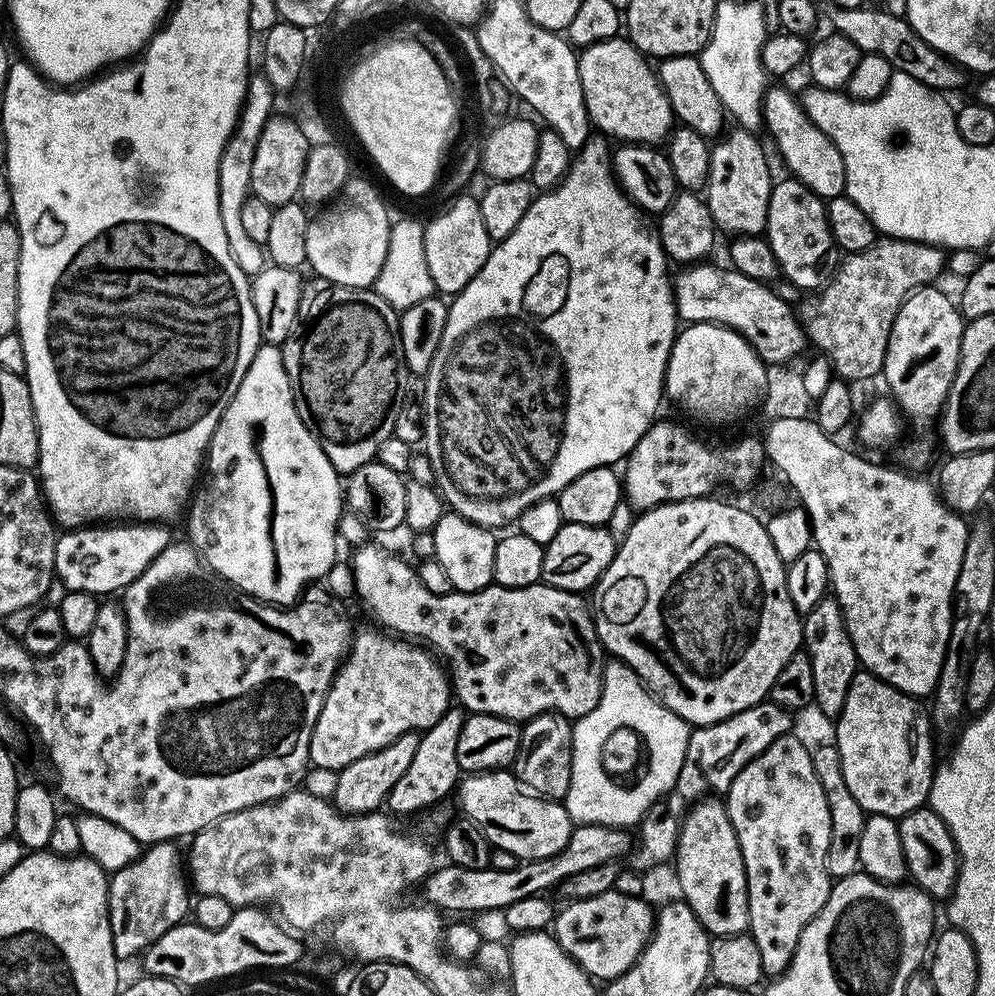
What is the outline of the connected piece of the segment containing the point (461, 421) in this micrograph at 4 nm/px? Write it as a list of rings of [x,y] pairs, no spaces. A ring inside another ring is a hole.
[[[590,138],[582,145],[573,155],[572,164],[563,180],[549,192],[539,193],[533,199],[530,210],[526,210],[526,215],[522,217],[522,222],[518,222],[515,230],[493,247],[482,270],[478,270],[478,274],[470,278],[470,282],[461,292],[451,297],[446,330],[442,330],[442,342],[423,377],[423,455],[428,456],[433,466],[439,465],[441,436],[456,447],[456,452],[462,459],[472,460],[476,467],[473,472],[468,472],[466,461],[453,462],[448,484],[456,492],[445,491],[442,499],[451,511],[483,528],[500,530],[503,524],[508,524],[511,520],[512,523],[519,521],[526,506],[555,497],[566,486],[570,486],[570,482],[574,482],[578,474],[586,474],[586,470],[619,465],[658,416],[656,407],[659,406],[660,396],[662,400],[664,392],[664,371],[668,368],[668,355],[672,353],[672,344],[678,335],[674,284],[670,279],[670,272],[668,276],[670,261],[664,254],[657,229],[653,225],[651,228],[643,220],[645,217],[641,209],[617,183],[613,173],[613,157],[610,155],[610,147],[608,148],[609,141],[599,139]],[[563,364],[564,384],[556,373]]]

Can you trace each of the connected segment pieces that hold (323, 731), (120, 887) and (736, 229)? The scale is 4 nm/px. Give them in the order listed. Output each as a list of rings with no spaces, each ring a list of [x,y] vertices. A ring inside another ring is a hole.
[[[371,627],[364,628],[361,632],[359,629],[353,635],[348,655],[336,669],[336,677],[332,679],[332,684],[324,695],[324,705],[310,738],[308,759],[311,767],[329,768],[339,773],[340,769],[350,766],[350,762],[382,750],[382,746],[390,746],[390,742],[394,742],[402,734],[423,733],[425,728],[434,726],[434,722],[438,722],[438,718],[442,718],[442,714],[446,714],[453,703],[454,693],[449,673],[427,647],[389,634],[379,627]]]
[[[172,842],[153,844],[130,866],[111,873],[108,881],[108,917],[117,957],[139,957],[166,930],[185,923],[190,912],[190,884],[182,867],[182,852]]]
[[[739,126],[733,129],[733,132],[725,131],[711,145],[708,153],[708,209],[721,233],[729,232],[729,237],[732,238],[758,236],[768,227],[768,207],[774,175],[772,176],[772,168],[768,165],[768,156],[760,145],[760,136]]]

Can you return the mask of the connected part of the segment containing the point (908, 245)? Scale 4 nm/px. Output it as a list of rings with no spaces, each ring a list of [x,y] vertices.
[[[880,238],[864,252],[845,255],[839,261],[836,273],[819,294],[805,295],[808,297],[801,302],[800,308],[798,304],[798,319],[804,327],[804,335],[811,347],[813,344],[815,351],[832,363],[833,373],[839,379],[857,382],[868,380],[871,376],[879,377],[883,373],[886,346],[898,310],[904,305],[909,292],[915,292],[917,288],[931,285],[935,281],[932,279],[944,268],[944,256],[945,249],[934,244]]]

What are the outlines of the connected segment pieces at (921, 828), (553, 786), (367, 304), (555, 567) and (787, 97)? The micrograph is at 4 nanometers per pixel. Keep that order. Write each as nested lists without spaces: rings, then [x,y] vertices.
[[[925,806],[899,817],[898,823],[902,836],[902,854],[906,854],[911,883],[931,896],[933,901],[947,901],[956,890],[956,879],[960,873],[960,852],[946,822],[938,818],[931,806]]]
[[[543,712],[523,721],[514,772],[525,789],[544,797],[545,800],[563,801],[564,795],[570,790],[572,726],[573,721],[569,717],[557,712]]]
[[[315,283],[304,284],[304,292],[300,296],[296,321],[290,330],[290,334],[285,338],[280,353],[282,354],[282,362],[286,366],[286,374],[292,383],[292,393],[298,410],[298,418],[302,418],[302,422],[310,430],[310,434],[314,434],[314,438],[322,446],[326,458],[330,458],[330,462],[336,467],[336,471],[341,474],[351,474],[359,467],[366,466],[367,463],[377,459],[379,447],[382,446],[382,442],[392,437],[395,430],[395,420],[405,403],[404,395],[408,392],[410,373],[408,367],[404,364],[404,351],[400,341],[400,318],[397,309],[392,308],[390,302],[386,302],[386,298],[379,296],[372,288],[347,288],[341,284]]]
[[[563,524],[558,530],[558,534],[554,534],[554,538],[550,538],[550,542],[544,545],[544,557],[542,558],[542,574],[541,581],[550,586],[554,586],[558,590],[566,590],[577,594],[587,593],[593,586],[600,581],[600,575],[610,566],[610,562],[614,558],[618,542],[608,532],[604,526],[582,526],[581,524]]]
[[[769,87],[764,95],[763,127],[772,135],[784,164],[795,179],[801,180],[814,194],[823,196],[825,201],[836,196],[845,195],[846,162],[842,162],[842,154],[814,122],[804,113],[803,103],[796,100],[784,88]]]

